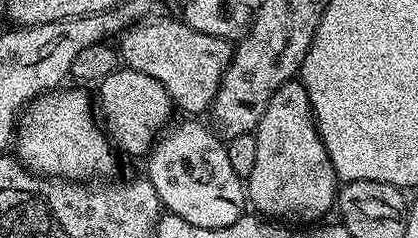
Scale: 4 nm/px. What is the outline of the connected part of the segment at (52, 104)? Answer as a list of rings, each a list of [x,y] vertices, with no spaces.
[[[55,89],[38,96],[21,116],[16,131],[17,158],[27,169],[43,177],[94,181],[99,177],[113,176],[116,151],[103,124],[96,118],[91,96],[89,99],[82,91],[66,90]]]

